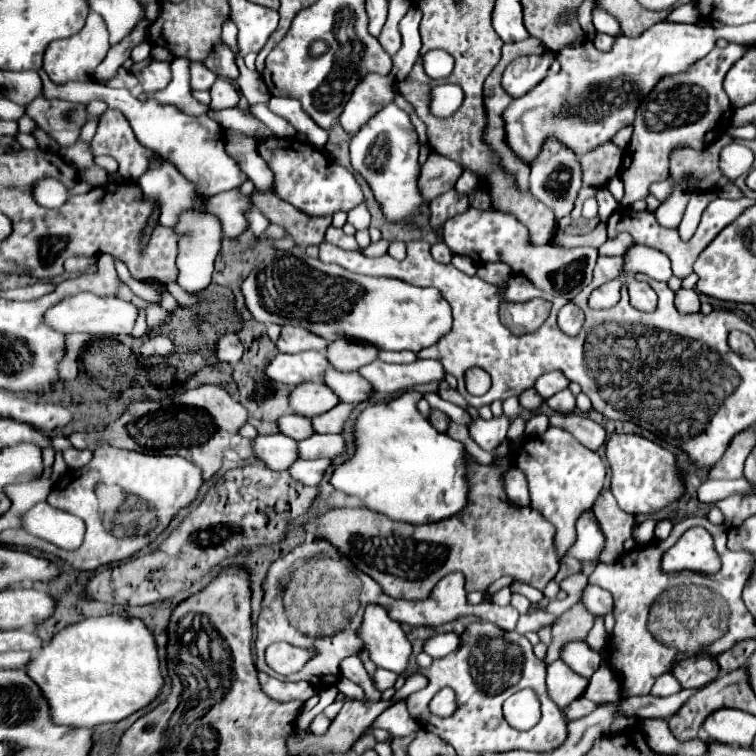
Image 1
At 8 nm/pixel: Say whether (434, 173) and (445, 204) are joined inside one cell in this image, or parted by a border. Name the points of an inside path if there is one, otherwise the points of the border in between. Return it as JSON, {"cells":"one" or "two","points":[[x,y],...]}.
{"cells":"two","points":[[427,206],[437,196],[443,195],[445,192],[451,191],[454,188]]}

